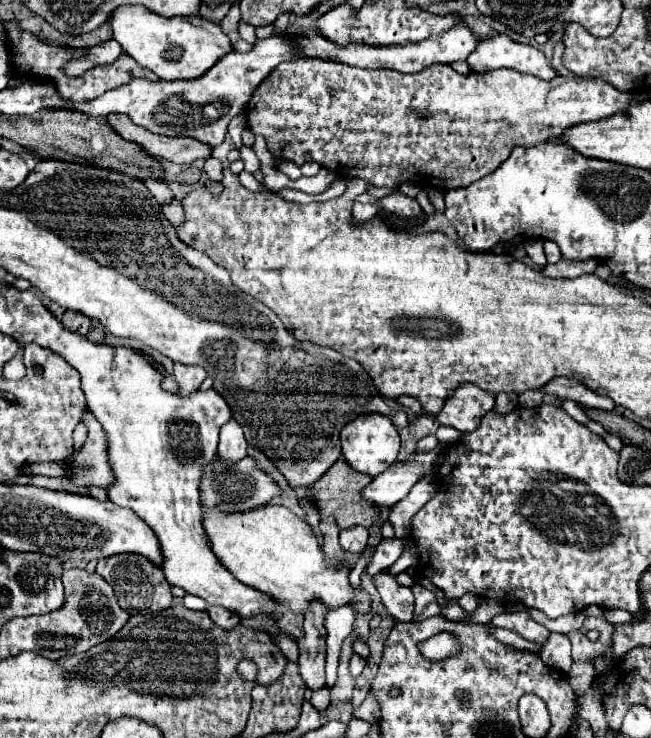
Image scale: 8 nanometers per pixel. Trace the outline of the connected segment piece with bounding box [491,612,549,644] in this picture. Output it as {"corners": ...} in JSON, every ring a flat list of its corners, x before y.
{"corners":[[501,612,491,618,491,624,495,628,505,628,521,634,529,642,545,644,549,630,543,624,537,624,527,612]]}

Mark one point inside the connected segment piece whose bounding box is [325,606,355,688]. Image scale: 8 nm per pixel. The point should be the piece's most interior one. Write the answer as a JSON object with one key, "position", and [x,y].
{"position":[338,623]}

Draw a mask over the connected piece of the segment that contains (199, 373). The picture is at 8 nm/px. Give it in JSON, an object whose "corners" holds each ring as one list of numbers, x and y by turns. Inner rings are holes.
{"corners":[[175,364,173,376,177,380,177,384,181,386,179,394,189,394,199,390,201,382,207,378,207,372,201,366,185,366,185,364]]}

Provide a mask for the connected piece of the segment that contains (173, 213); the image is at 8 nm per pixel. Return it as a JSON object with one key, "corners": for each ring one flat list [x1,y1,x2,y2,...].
{"corners":[[173,200,173,204,169,204,169,206,163,206,163,212,165,212,167,220,169,220,175,228,179,228,179,226,185,222,183,208,181,208,181,204,179,204,177,200]]}

